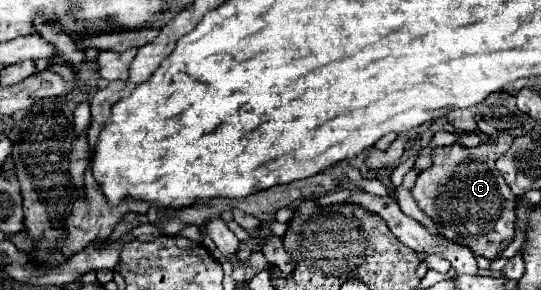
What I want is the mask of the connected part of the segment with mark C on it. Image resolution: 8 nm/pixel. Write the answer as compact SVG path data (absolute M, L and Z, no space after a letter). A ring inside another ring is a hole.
M500 132L498 138L480 142L476 148L466 148L462 144L436 146L432 150L434 164L418 174L416 186L412 188L416 204L436 222L442 236L454 240L456 244L468 246L472 252L488 260L496 258L502 242L514 236L516 196L494 166L496 158L502 156L510 146L512 136L506 132Z

